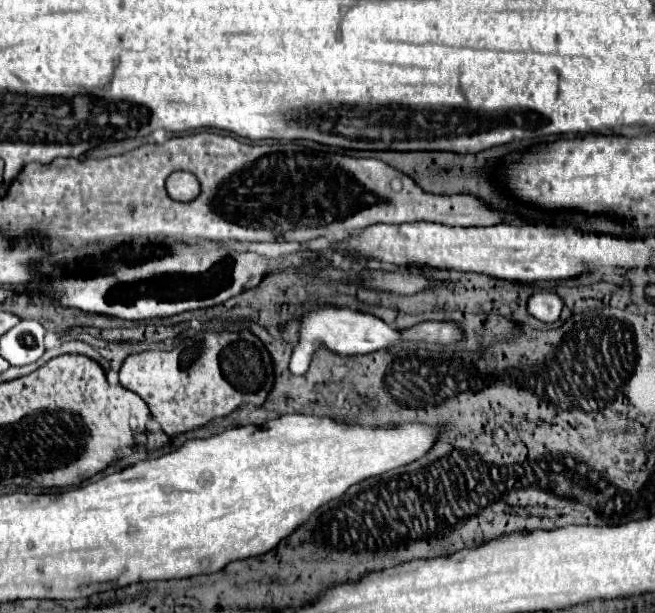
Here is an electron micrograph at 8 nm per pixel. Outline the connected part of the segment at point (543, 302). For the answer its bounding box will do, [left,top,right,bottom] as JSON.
[528,292,564,322]

